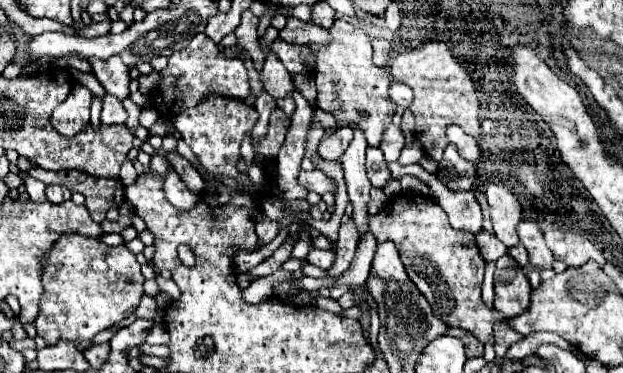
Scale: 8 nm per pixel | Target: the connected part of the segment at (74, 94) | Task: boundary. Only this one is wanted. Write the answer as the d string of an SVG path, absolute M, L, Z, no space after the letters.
M79 82L73 84L69 98L53 110L53 116L51 116L53 128L67 138L73 138L81 130L85 130L85 126L89 126L91 102L93 102L91 90Z

